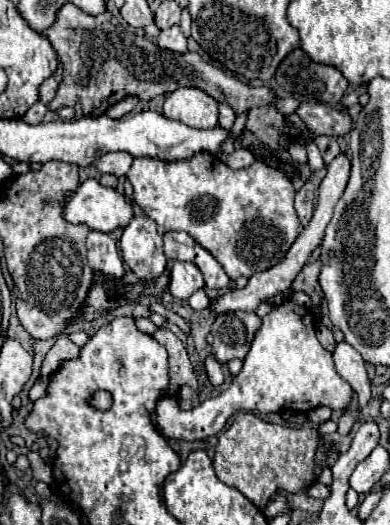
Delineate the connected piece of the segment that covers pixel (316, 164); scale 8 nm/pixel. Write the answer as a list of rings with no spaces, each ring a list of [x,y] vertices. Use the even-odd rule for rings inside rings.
[[[315,143],[306,146],[308,164],[311,170],[321,170],[325,167],[321,153]]]

